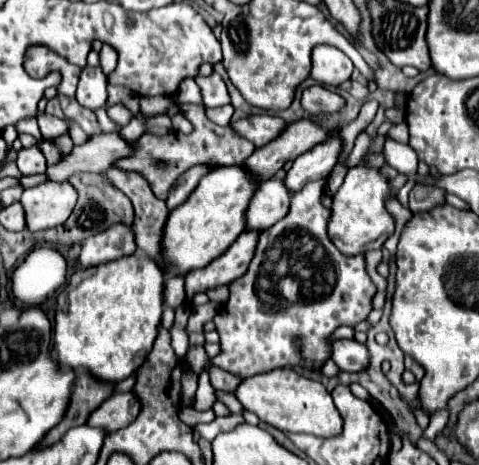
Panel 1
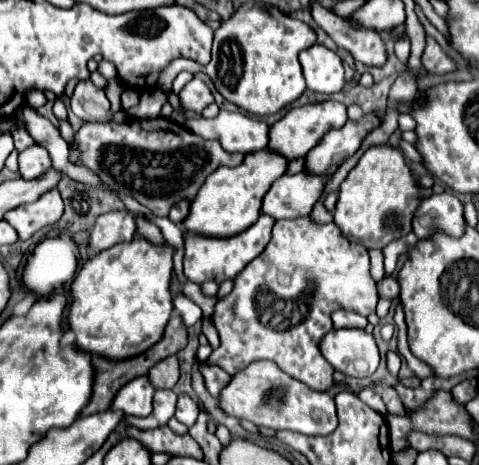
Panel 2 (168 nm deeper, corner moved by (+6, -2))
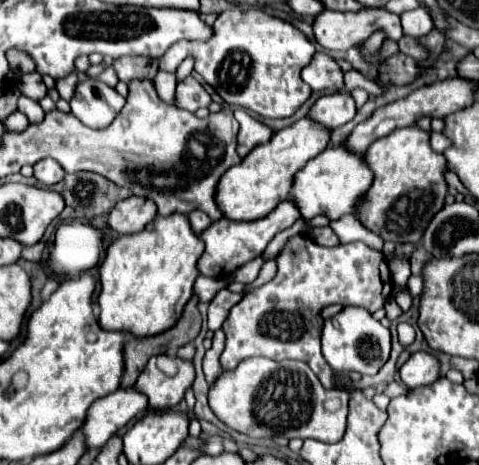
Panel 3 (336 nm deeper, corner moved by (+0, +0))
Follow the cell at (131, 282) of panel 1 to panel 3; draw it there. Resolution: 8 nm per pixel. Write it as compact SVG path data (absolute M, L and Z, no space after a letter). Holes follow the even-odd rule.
M170 214L154 218L142 232L118 236L106 250L106 258L100 266L102 292L100 304L100 326L106 330L126 330L130 334L160 334L174 326L180 318L186 302L192 298L194 280L200 276L196 262L204 252L204 242L190 226L186 214Z

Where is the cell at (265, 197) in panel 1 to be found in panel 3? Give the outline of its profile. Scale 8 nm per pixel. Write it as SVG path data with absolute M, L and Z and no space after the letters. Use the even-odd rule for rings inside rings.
M344 146L326 148L298 172L298 178L294 180L294 202L306 220L318 216L320 212L330 220L340 220L346 214L358 214L358 204L370 190L372 180L374 174L364 162L364 154L354 154Z

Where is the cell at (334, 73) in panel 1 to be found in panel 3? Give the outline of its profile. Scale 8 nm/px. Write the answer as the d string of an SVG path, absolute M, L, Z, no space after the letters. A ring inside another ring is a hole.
M316 52L312 62L302 70L302 80L318 92L338 92L344 90L342 70L334 58L324 52Z

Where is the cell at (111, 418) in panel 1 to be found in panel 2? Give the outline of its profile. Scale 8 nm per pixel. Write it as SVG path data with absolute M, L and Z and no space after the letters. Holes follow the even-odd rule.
M140 376L120 388L110 404L110 410L120 410L124 416L148 416L152 412L152 394L154 386L148 376Z

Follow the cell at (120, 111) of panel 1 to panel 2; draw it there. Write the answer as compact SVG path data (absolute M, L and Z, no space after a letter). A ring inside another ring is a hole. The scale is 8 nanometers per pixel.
M112 78L108 80L108 88L106 88L106 96L112 104L112 112L120 112L122 110L122 104L120 104L120 94L124 90L124 84L120 84L120 80Z

